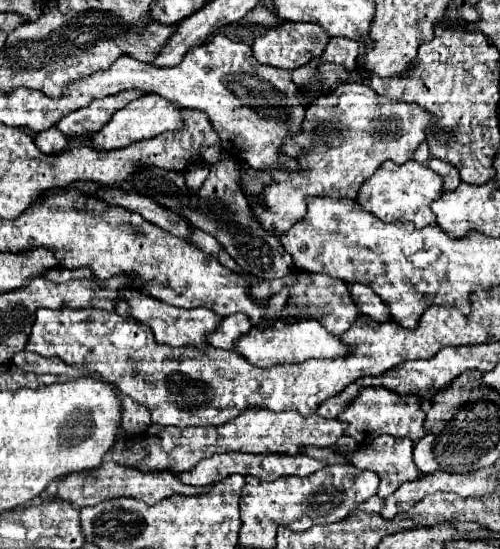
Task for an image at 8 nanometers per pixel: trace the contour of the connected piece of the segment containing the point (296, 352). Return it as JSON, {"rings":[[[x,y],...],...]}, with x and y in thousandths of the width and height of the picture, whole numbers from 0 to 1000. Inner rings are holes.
{"rings":[[[600,581],[592,588],[536,596],[524,603],[504,599],[496,603],[496,610],[488,610],[488,617],[480,617],[480,625],[472,628],[472,639],[512,668],[544,668],[560,661],[604,661],[612,654],[688,650],[700,643],[700,628],[688,625],[676,610],[656,607],[632,581]]]}

